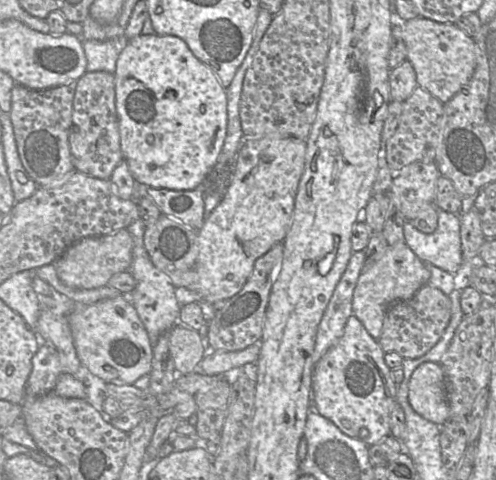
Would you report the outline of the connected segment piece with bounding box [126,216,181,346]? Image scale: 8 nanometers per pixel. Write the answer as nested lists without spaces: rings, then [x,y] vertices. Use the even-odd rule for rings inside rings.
[[[140,216],[126,228],[133,239],[132,263],[129,271],[135,278],[137,285],[129,295],[129,299],[135,307],[138,316],[143,322],[150,342],[154,346],[158,338],[178,322],[181,305],[175,295],[175,286],[170,278],[152,263],[144,246],[144,233],[146,226]]]

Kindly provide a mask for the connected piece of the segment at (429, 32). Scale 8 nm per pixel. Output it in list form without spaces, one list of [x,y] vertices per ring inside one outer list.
[[[419,16],[401,24],[407,60],[415,70],[418,86],[445,104],[473,76],[474,68],[479,62],[479,51],[474,39],[455,24],[438,23]]]

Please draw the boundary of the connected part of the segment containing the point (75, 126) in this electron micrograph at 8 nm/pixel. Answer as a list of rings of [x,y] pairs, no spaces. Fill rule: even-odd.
[[[104,71],[85,72],[76,81],[68,144],[74,170],[94,178],[109,180],[116,166],[123,160],[115,107],[114,74]]]

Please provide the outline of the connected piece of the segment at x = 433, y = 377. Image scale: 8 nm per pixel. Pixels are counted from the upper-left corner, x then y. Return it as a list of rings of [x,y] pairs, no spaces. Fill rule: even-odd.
[[[425,362],[414,370],[408,400],[417,414],[438,426],[450,419],[445,375],[440,363]]]

